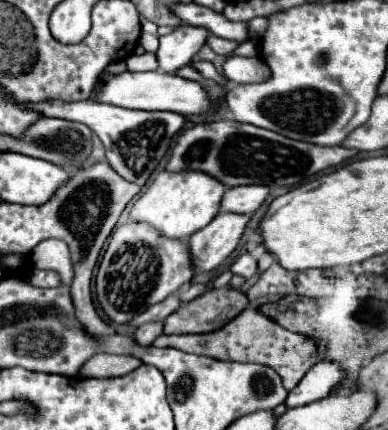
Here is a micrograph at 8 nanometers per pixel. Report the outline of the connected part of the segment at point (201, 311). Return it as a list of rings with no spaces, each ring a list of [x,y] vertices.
[[[211,289],[197,299],[181,305],[165,319],[165,335],[211,333],[227,325],[249,305],[245,293],[237,289]]]

